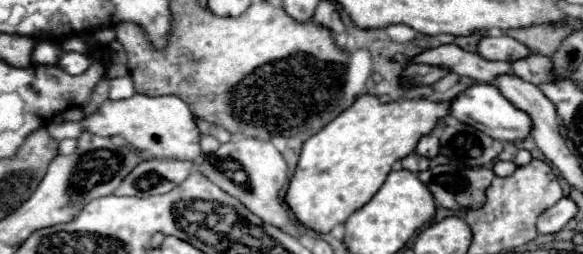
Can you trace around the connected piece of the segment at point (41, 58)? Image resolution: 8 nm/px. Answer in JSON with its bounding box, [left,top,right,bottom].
[32,41,62,65]

